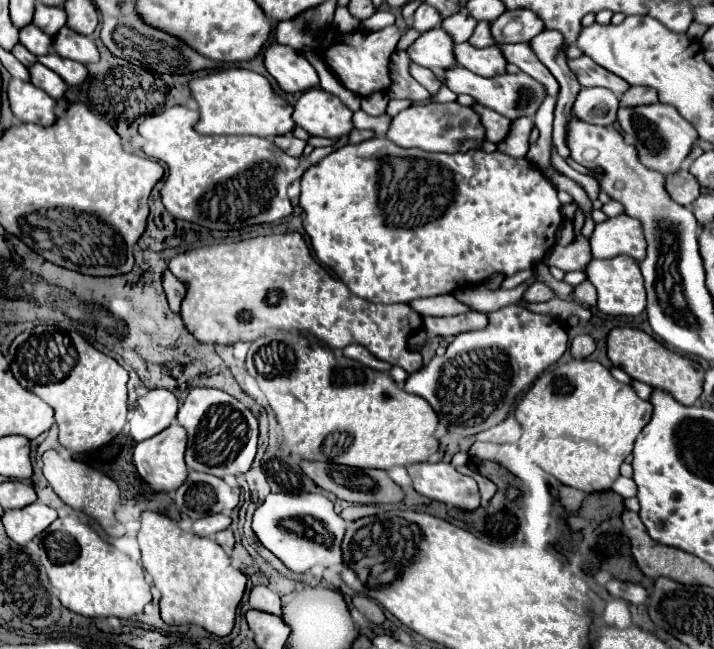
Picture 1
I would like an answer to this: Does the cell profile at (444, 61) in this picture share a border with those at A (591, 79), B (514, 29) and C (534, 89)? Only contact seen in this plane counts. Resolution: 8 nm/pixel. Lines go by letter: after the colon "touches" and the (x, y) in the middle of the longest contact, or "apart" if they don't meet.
A: apart
B: apart
C: touches (449, 68)

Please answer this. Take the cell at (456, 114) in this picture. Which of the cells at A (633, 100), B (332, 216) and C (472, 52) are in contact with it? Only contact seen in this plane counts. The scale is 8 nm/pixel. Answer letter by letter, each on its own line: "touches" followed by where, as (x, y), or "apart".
A: apart
B: touches (432, 151)
C: apart

